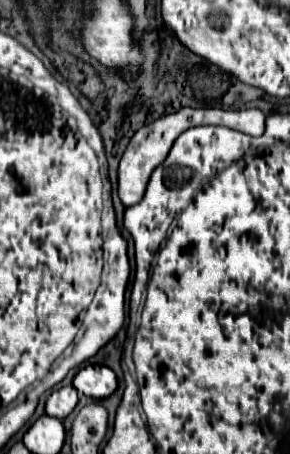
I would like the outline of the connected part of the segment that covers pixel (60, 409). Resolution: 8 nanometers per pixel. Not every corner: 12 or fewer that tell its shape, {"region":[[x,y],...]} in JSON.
{"region":[[74,387],[56,389],[46,415],[66,419],[78,405]]}

